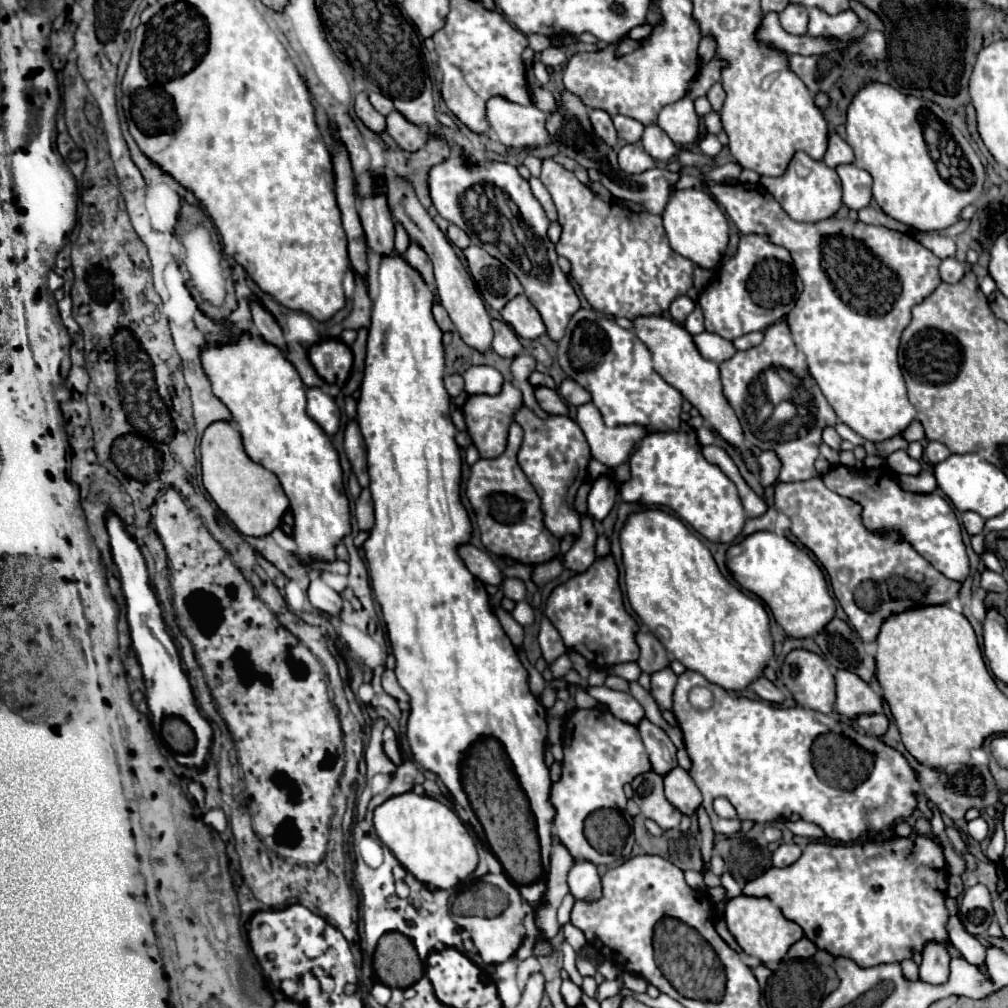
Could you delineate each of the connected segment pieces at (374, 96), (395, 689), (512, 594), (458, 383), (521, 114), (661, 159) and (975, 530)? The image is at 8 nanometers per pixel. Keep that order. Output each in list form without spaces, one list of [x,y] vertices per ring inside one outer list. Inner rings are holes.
[[[368,93],[368,99],[370,99],[370,103],[372,103],[372,107],[380,113],[380,115],[388,115],[392,109],[394,109],[394,105],[392,105],[392,101],[388,99],[388,97],[384,97],[382,93]]]
[[[386,669],[386,671],[382,673],[382,687],[384,687],[384,691],[386,691],[388,695],[392,695],[394,699],[398,699],[400,703],[408,703],[408,695],[406,695],[406,691],[402,691],[402,687],[398,685],[396,675],[394,675],[392,669]]]
[[[506,577],[502,583],[502,591],[504,591],[504,597],[512,601],[522,601],[526,597],[526,585],[518,577]]]
[[[448,375],[448,377],[444,379],[444,383],[446,383],[448,395],[450,395],[452,399],[458,397],[458,395],[464,391],[464,379],[462,379],[460,375]]]
[[[494,97],[488,101],[486,109],[494,137],[506,147],[526,149],[548,141],[546,113],[536,105],[524,107],[502,97]]]
[[[648,125],[648,127],[644,127],[642,145],[644,145],[646,153],[648,153],[654,161],[658,161],[658,163],[668,163],[668,161],[674,159],[674,155],[678,153],[678,147],[670,141],[670,137],[668,137],[658,125]]]
[[[966,511],[962,515],[962,523],[964,523],[964,527],[970,535],[978,535],[978,533],[984,531],[984,519],[974,511]]]

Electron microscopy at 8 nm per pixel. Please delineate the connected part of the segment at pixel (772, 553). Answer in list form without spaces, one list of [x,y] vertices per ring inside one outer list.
[[[758,531],[744,537],[740,543],[730,545],[726,565],[740,587],[758,595],[774,613],[774,619],[788,637],[804,639],[814,637],[836,613],[834,599],[830,597],[826,577],[814,563],[810,553],[796,543],[770,531]]]

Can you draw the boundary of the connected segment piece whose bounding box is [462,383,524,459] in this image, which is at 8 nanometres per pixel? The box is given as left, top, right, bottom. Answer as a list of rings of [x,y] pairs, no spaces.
[[[504,383],[504,389],[500,395],[472,395],[472,397],[468,397],[468,401],[462,407],[462,413],[466,419],[468,433],[476,445],[476,449],[480,451],[480,457],[492,459],[492,457],[498,457],[504,453],[506,443],[508,443],[508,427],[514,421],[514,413],[522,405],[524,405],[522,393],[512,383]]]

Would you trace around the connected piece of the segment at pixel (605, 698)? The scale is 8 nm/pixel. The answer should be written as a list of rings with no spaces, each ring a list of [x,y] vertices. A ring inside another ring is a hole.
[[[583,683],[583,685],[596,701],[608,705],[610,713],[614,717],[622,719],[624,723],[638,725],[646,717],[642,705],[630,693],[614,691],[614,689],[608,689],[608,687],[590,687],[587,683]]]

